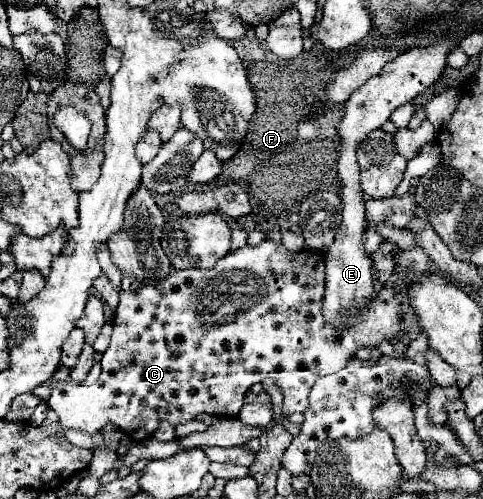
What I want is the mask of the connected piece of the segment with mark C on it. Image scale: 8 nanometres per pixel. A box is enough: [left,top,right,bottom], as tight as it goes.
[47,239,439,443]

